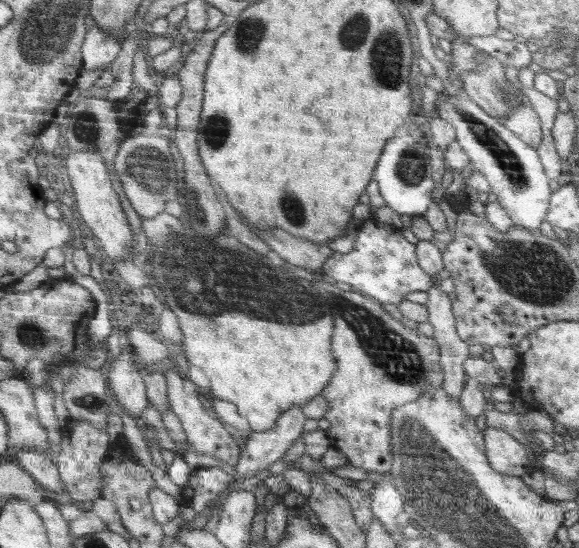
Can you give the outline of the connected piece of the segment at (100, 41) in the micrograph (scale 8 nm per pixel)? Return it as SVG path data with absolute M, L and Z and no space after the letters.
M97 25L89 28L83 45L86 72L92 72L97 68L108 68L110 62L120 53L121 44L111 37L108 36L108 32L100 30Z

